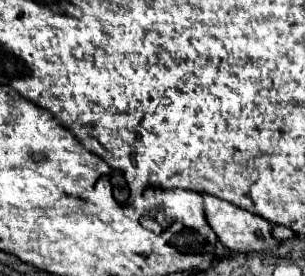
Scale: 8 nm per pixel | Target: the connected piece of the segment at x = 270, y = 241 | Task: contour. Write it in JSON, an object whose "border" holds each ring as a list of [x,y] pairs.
{"border":[[[202,193],[202,197],[204,197],[208,223],[214,227],[218,239],[234,253],[264,253],[264,251],[276,249],[282,243],[282,239],[272,233],[272,225],[266,219],[252,215],[240,207],[232,207],[230,203],[224,203],[222,199],[216,199],[212,195]]]}

